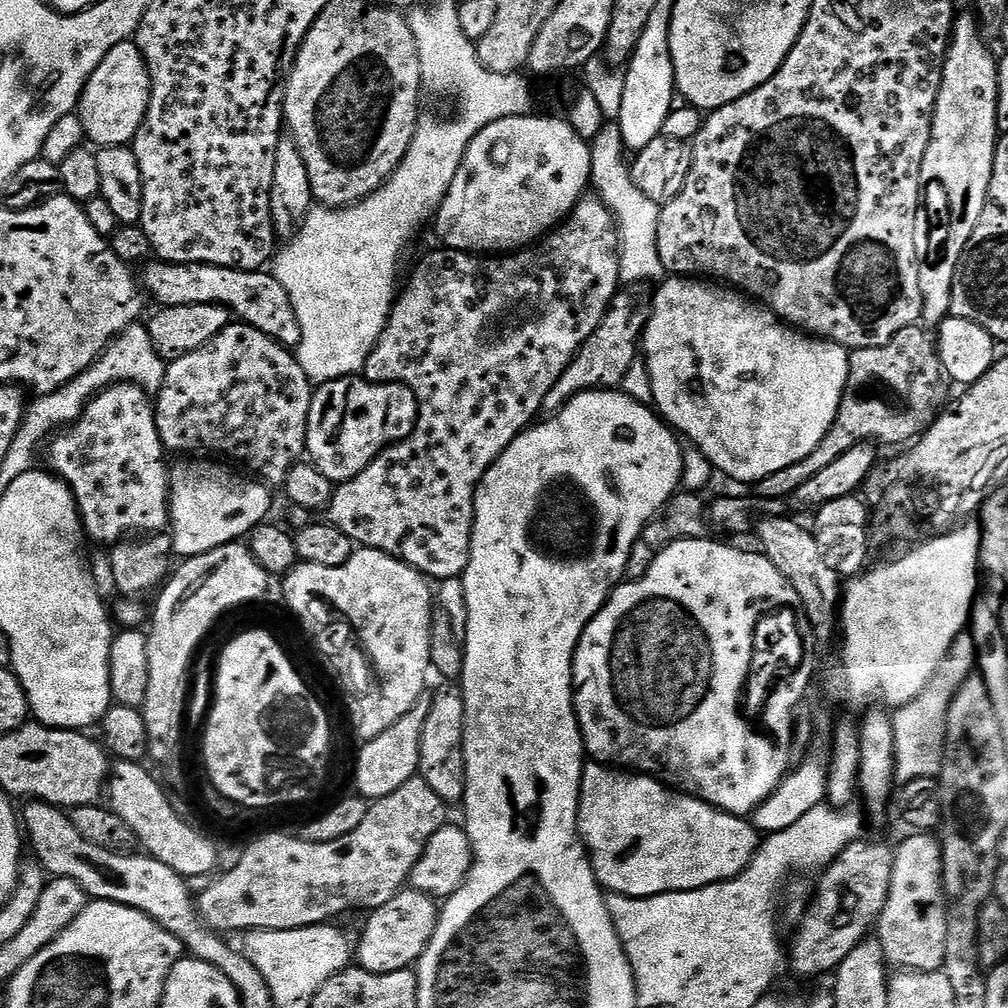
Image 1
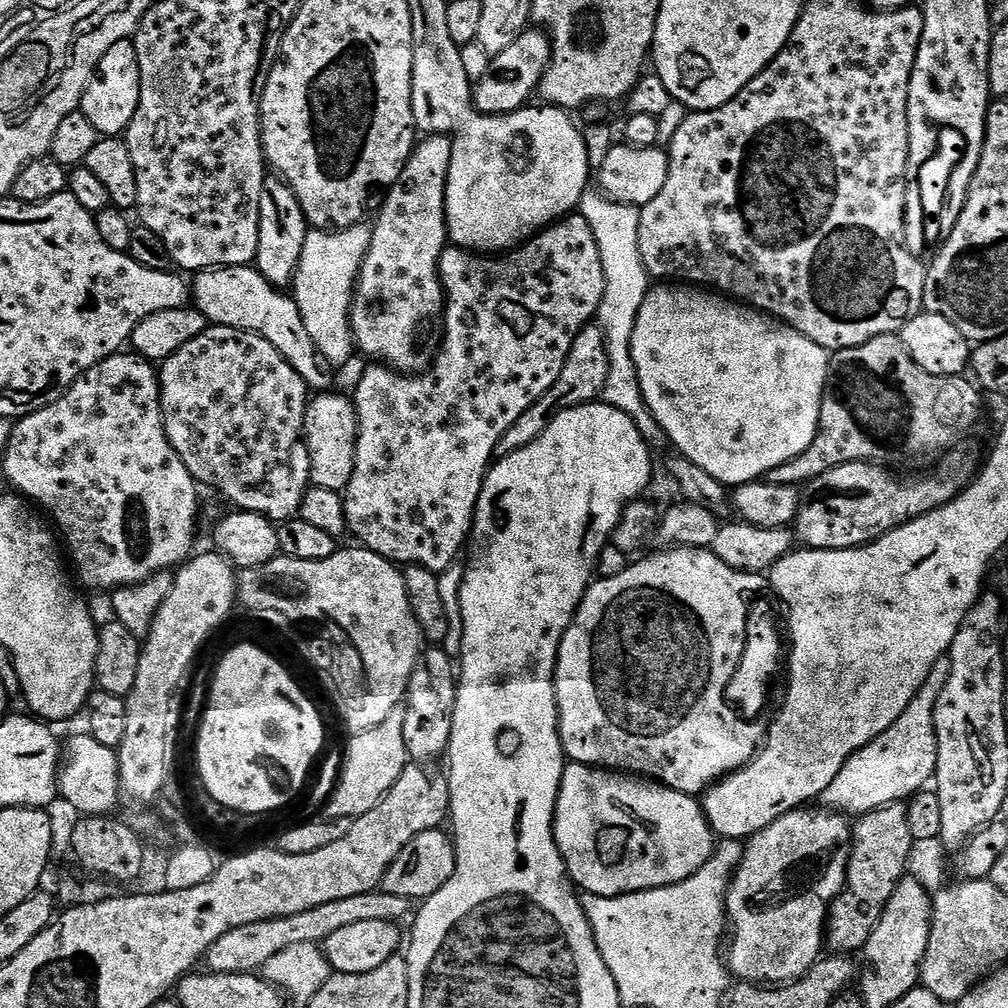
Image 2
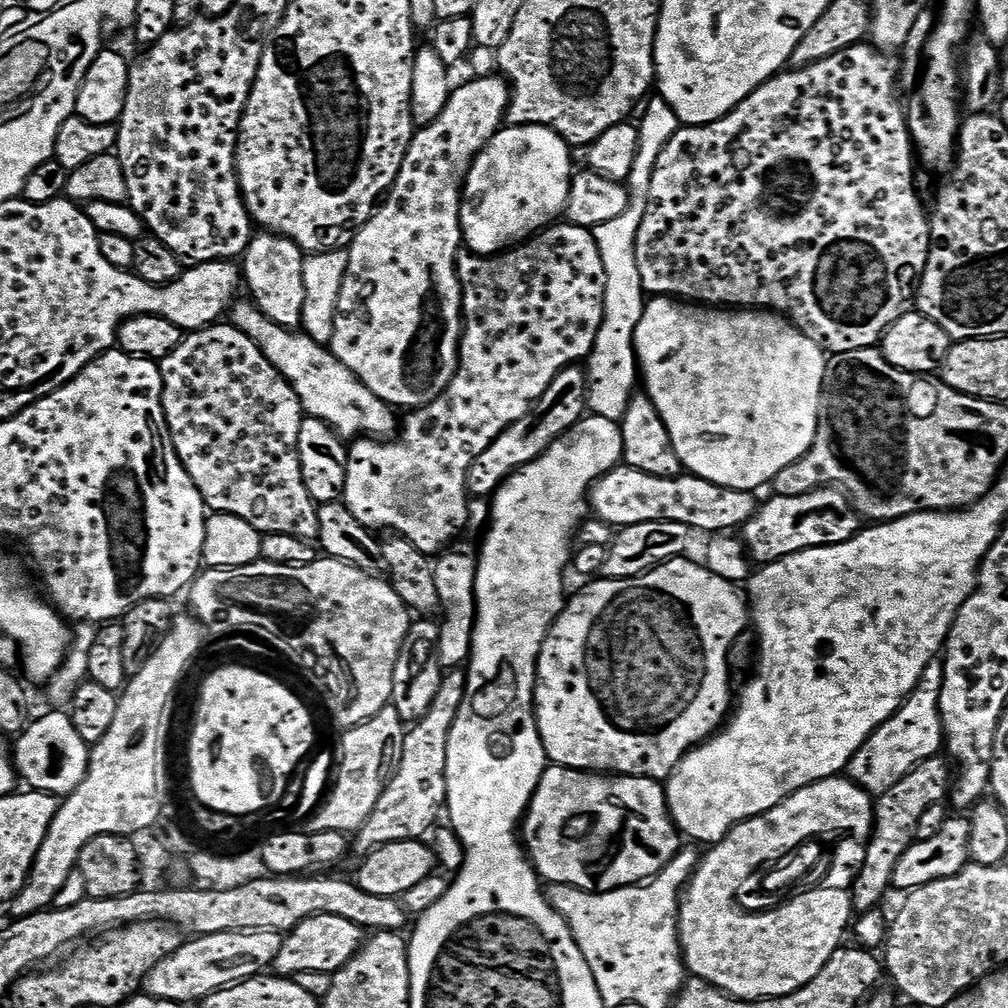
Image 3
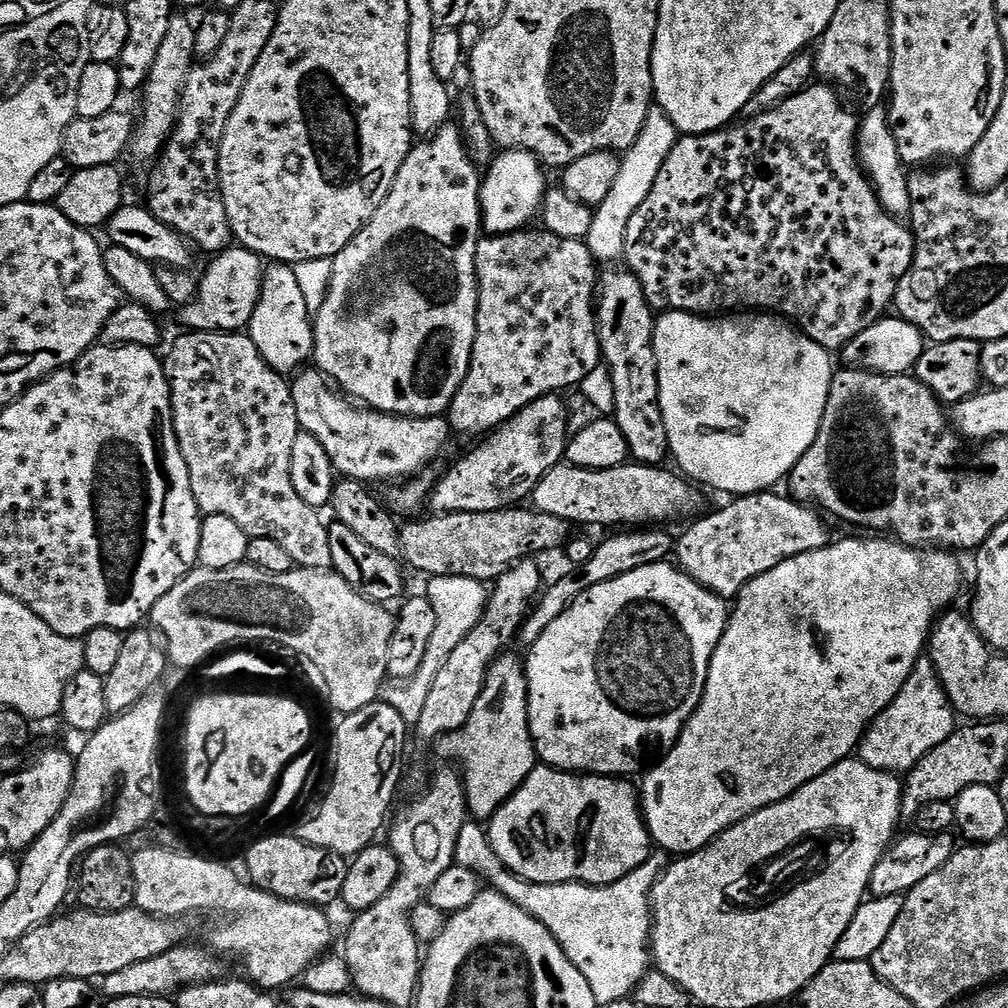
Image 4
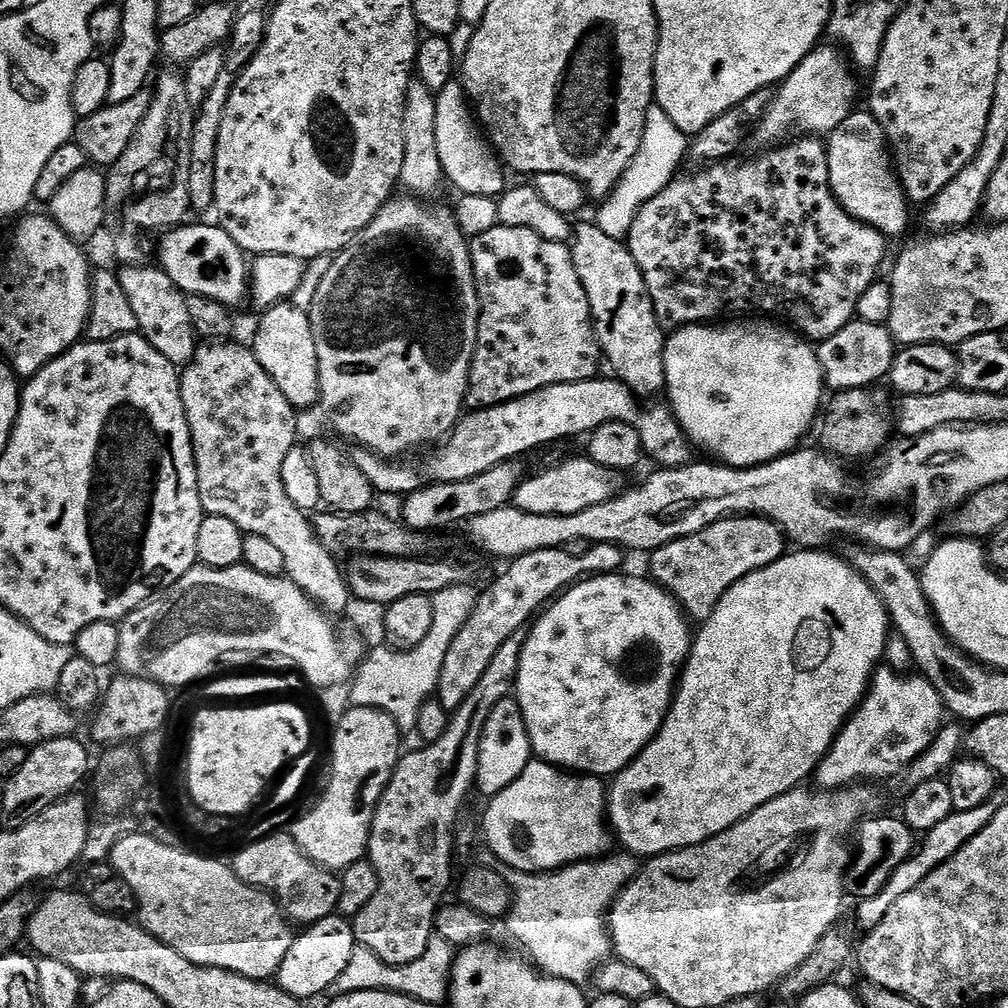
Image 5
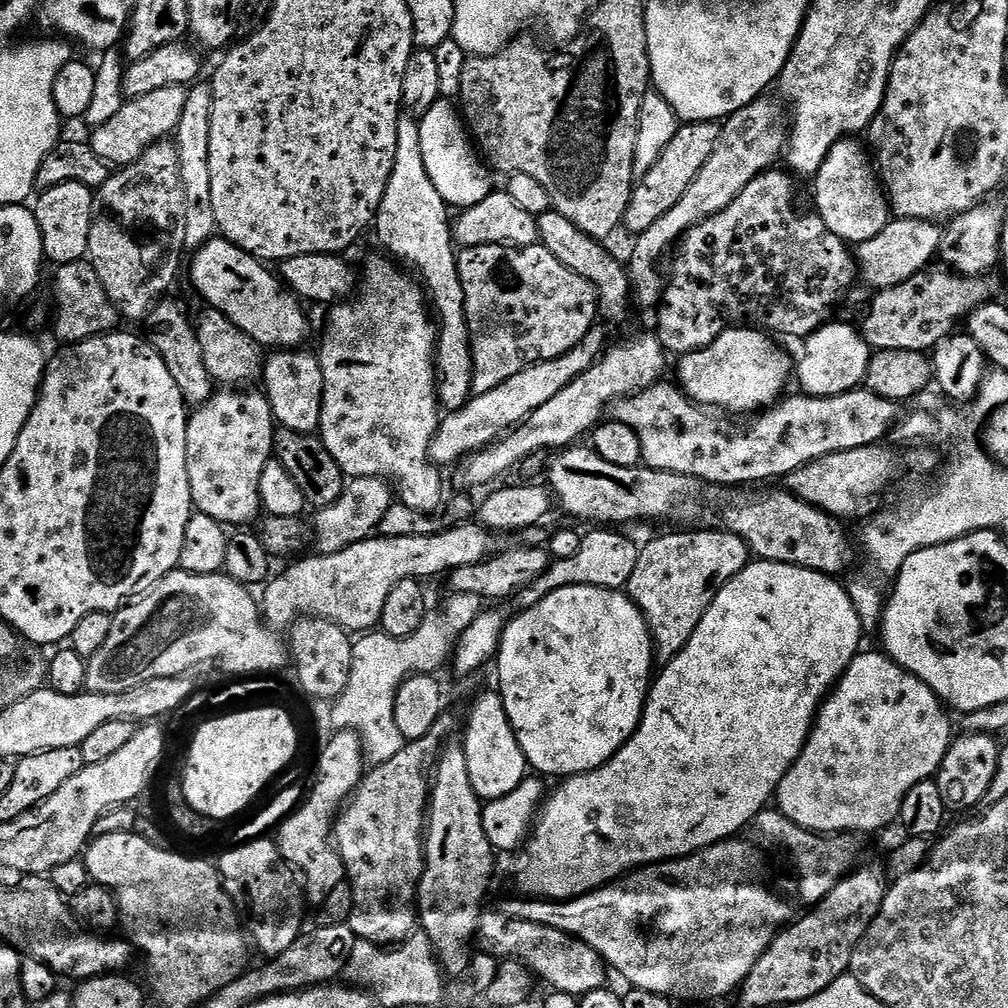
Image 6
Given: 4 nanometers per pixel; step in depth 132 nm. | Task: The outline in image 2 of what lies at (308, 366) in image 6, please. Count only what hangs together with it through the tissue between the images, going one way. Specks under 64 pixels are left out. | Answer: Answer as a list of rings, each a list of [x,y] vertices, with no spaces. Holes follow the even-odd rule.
[[[279,178],[265,179],[258,222],[258,254],[254,267],[262,274],[262,278],[266,278],[266,282],[281,290],[293,283],[302,246],[309,231],[308,219],[304,217],[302,206],[290,186]]]

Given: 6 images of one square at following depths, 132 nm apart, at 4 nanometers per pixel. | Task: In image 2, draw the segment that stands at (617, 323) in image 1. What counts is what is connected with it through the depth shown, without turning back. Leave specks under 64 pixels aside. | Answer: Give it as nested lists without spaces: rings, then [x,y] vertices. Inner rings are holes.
[[[593,322],[580,331],[578,338],[574,338],[558,382],[554,382],[554,386],[550,386],[550,390],[546,390],[546,394],[542,394],[542,398],[538,398],[538,402],[530,406],[530,410],[526,410],[526,414],[522,414],[522,418],[518,418],[518,422],[514,422],[510,430],[506,430],[506,434],[502,434],[496,447],[496,456],[509,456],[522,446],[530,446],[530,442],[534,442],[543,434],[549,422],[567,408],[577,408],[579,404],[599,401],[604,395],[606,374],[610,374],[610,358],[606,354],[604,331],[599,323]]]

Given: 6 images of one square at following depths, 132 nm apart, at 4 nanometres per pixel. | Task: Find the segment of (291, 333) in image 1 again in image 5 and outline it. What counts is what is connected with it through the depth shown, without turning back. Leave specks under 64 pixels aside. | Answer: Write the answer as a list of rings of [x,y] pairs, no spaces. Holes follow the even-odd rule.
[[[597,378],[586,382],[566,382],[546,386],[542,390],[534,390],[525,396],[519,396],[513,400],[502,402],[493,408],[481,408],[469,411],[461,415],[456,427],[448,433],[446,439],[435,449],[436,452],[424,464],[424,476],[416,468],[408,464],[396,464],[400,462],[385,462],[376,453],[368,451],[367,448],[359,446],[351,449],[350,455],[354,466],[366,474],[366,478],[372,484],[377,493],[385,492],[388,496],[403,498],[410,492],[417,492],[423,488],[426,481],[433,484],[445,484],[446,482],[466,482],[466,478],[478,478],[478,474],[486,474],[486,470],[494,470],[494,466],[515,461],[516,456],[524,456],[535,448],[544,448],[555,440],[568,440],[571,436],[587,437],[595,428],[610,422],[622,422],[634,426],[638,430],[640,441],[644,447],[644,456],[652,459],[660,468],[681,468],[693,459],[693,445],[688,443],[688,437],[676,421],[676,415],[672,409],[660,402],[652,402],[649,408],[643,408],[641,401],[632,395],[632,391],[625,387],[621,380],[615,378]]]

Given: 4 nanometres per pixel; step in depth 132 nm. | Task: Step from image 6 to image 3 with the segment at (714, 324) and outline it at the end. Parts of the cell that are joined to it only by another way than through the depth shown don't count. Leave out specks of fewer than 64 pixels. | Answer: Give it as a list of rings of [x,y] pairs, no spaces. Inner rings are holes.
[[[861,42],[850,46],[846,50],[838,50],[838,54],[830,54],[830,58],[822,58],[822,62],[814,62],[805,68],[792,68],[791,70],[777,72],[776,75],[771,76],[762,86],[758,86],[753,90],[737,108],[730,110],[722,118],[718,118],[714,122],[680,127],[674,134],[674,138],[670,138],[670,142],[666,142],[662,154],[658,154],[658,162],[654,166],[654,174],[652,175],[650,190],[648,191],[646,214],[642,218],[642,226],[638,226],[638,234],[636,235],[638,274],[642,278],[642,286],[645,293],[652,296],[669,295],[685,302],[695,302],[701,306],[731,306],[737,310],[771,310],[791,320],[802,334],[806,334],[806,338],[810,338],[819,348],[824,349],[825,353],[828,354],[877,347],[884,339],[885,330],[894,322],[898,322],[898,318],[902,318],[907,312],[913,311],[916,299],[916,285],[920,283],[922,274],[926,270],[928,251],[932,245],[930,216],[926,208],[924,212],[924,204],[920,201],[919,194],[916,193],[916,172],[912,169],[912,160],[914,164],[914,145],[912,133],[908,131],[908,117],[905,105],[903,103],[900,105],[900,98],[902,96],[898,91],[899,79],[900,70],[895,55],[885,54],[871,43]]]

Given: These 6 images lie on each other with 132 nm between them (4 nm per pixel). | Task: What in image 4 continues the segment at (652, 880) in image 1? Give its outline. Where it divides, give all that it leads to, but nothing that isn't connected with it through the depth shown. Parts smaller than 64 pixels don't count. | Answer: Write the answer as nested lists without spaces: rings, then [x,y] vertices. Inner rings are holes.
[[[537,766],[520,789],[490,817],[486,827],[494,854],[510,872],[532,884],[613,884],[638,870],[654,851],[635,783],[614,776],[562,772],[547,766]]]

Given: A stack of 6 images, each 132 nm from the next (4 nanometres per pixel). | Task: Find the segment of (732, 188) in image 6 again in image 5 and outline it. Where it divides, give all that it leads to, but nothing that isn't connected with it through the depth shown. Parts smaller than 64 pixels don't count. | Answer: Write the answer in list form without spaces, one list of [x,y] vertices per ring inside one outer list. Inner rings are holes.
[[[836,46],[824,47],[813,48],[810,54],[806,54],[806,58],[802,58],[802,62],[798,62],[796,69],[780,81],[768,111],[755,126],[754,140],[756,136],[757,149],[777,147],[791,141],[797,134],[827,137],[857,107],[856,84],[852,81],[853,69],[845,53]]]

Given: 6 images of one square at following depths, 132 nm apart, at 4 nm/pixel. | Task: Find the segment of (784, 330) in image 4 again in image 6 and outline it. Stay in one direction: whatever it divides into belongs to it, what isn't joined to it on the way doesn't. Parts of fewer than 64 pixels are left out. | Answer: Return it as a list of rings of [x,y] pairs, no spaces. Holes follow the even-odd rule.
[[[737,326],[726,329],[717,340],[710,342],[710,346],[679,357],[679,387],[683,388],[685,394],[696,403],[709,408],[719,408],[729,414],[737,414],[736,412],[756,414],[765,408],[772,407],[785,395],[784,387],[788,384],[788,376],[790,380],[794,372],[794,360],[771,339],[775,340],[767,331],[755,326]]]

